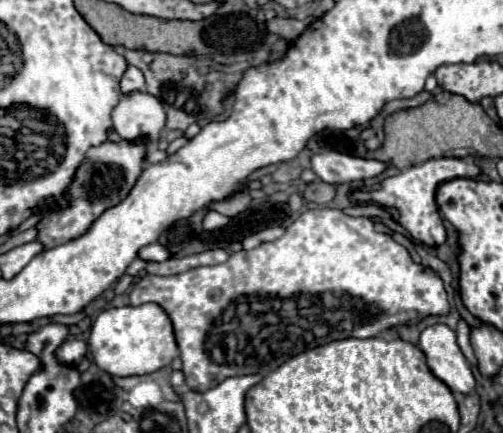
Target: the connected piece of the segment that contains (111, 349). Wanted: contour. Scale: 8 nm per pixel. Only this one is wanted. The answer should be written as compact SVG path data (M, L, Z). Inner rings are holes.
M155 303L103 311L91 327L89 349L95 365L113 377L153 373L171 365L171 361L179 355L171 321Z

